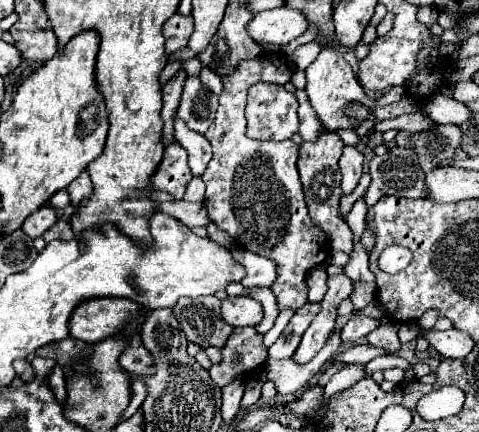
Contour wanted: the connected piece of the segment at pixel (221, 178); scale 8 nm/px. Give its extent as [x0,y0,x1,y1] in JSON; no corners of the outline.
[203,53,329,309]

